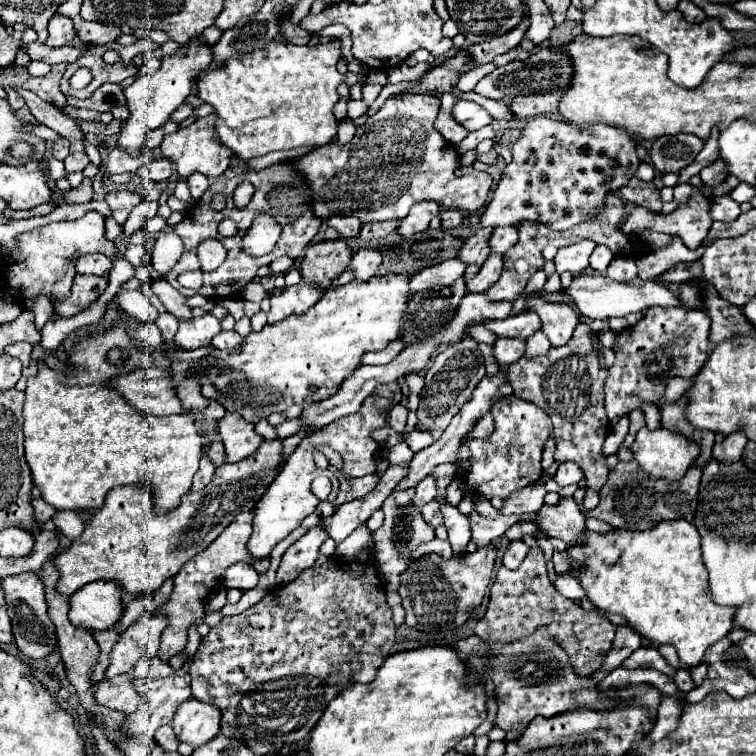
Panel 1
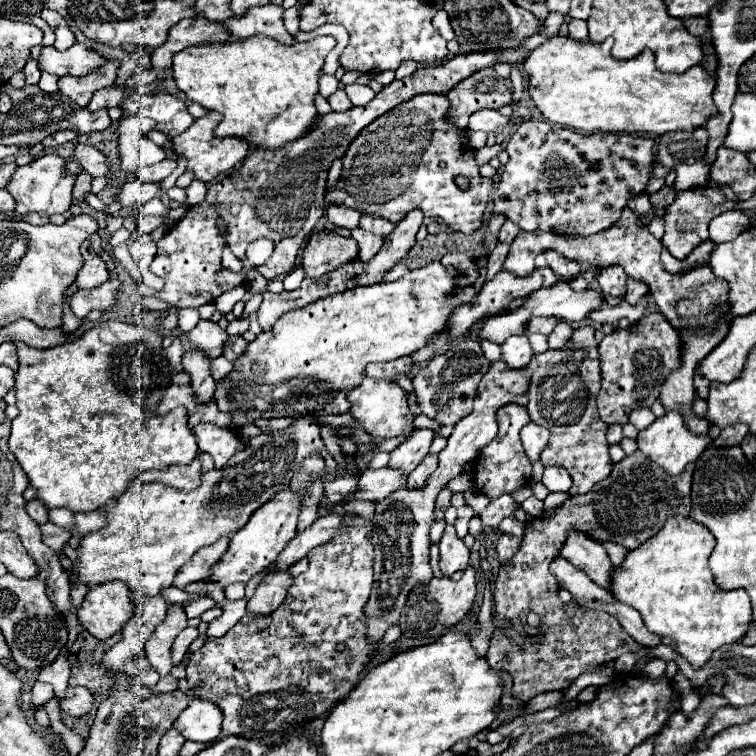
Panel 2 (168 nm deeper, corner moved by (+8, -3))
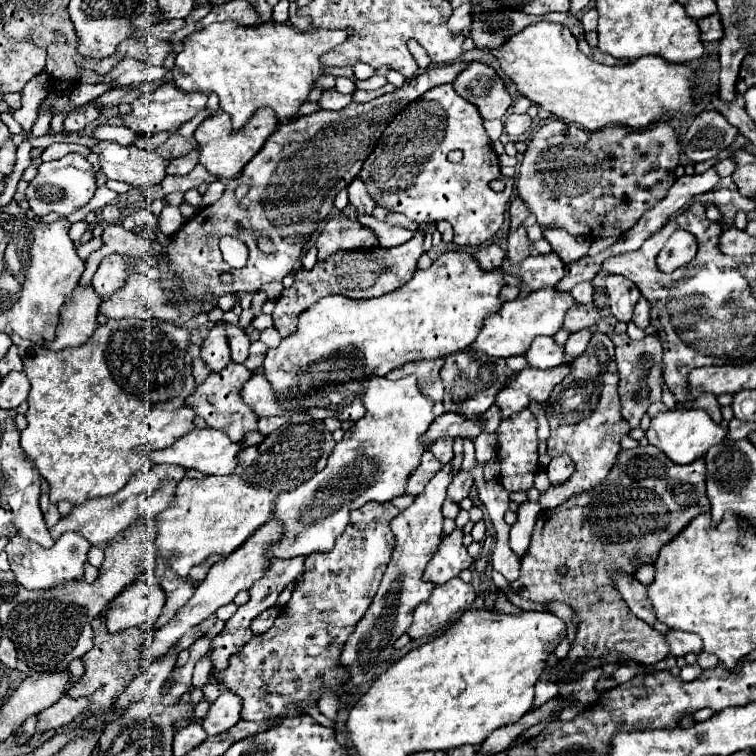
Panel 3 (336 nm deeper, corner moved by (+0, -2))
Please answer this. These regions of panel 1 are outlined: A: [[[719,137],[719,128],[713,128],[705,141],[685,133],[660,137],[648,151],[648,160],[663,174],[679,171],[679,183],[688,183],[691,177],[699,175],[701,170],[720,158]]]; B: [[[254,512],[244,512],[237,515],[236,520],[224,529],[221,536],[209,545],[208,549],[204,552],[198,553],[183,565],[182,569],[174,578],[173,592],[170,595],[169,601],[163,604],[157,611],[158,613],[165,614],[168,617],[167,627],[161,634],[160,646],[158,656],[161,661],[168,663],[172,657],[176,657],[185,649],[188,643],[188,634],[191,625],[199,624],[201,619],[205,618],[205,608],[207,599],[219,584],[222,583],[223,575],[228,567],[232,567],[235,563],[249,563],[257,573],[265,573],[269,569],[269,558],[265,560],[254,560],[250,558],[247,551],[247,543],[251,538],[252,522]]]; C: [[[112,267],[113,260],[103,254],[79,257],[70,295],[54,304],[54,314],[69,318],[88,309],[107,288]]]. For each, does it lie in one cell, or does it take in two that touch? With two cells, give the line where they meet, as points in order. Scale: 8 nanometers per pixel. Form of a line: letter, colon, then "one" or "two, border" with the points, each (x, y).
A: two, border (705, 141), (694, 158), (679, 171)
B: one
C: two, border (76, 274), (104, 276), (107, 278)

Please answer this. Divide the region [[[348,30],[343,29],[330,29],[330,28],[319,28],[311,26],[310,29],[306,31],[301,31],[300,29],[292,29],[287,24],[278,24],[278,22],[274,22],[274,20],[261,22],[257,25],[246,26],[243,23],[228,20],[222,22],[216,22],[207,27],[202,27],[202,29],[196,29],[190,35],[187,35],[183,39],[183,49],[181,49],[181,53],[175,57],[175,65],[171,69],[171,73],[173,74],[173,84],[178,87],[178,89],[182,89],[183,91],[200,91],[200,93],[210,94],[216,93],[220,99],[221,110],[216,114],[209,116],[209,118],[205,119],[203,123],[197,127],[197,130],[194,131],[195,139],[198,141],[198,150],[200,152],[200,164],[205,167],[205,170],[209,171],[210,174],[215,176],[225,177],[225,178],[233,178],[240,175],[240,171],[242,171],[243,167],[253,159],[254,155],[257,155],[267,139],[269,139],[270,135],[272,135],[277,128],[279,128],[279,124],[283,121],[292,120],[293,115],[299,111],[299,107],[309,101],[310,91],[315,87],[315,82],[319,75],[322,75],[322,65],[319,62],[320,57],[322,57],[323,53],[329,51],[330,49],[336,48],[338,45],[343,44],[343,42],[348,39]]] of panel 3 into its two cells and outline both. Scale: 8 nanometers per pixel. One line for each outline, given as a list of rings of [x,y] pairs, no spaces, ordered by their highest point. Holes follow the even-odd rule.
[[[234,20],[216,22],[196,29],[183,39],[183,49],[175,57],[175,65],[171,69],[173,84],[187,92],[216,93],[220,99],[221,110],[231,115],[234,132],[246,125],[260,108],[270,107],[281,122],[292,120],[299,107],[309,101],[310,91],[315,87],[317,77],[322,75],[320,57],[343,44],[348,36],[348,30],[311,26],[310,29],[301,31],[292,29],[287,24],[278,24],[274,20],[252,26]]]
[[[270,107],[260,108],[256,114],[252,115],[250,121],[241,127],[239,131],[234,132],[231,115],[223,112],[209,116],[194,131],[195,139],[198,141],[198,150],[200,152],[200,164],[205,170],[215,176],[233,178],[240,175],[243,167],[257,155],[270,135],[272,135],[281,121],[274,114]]]

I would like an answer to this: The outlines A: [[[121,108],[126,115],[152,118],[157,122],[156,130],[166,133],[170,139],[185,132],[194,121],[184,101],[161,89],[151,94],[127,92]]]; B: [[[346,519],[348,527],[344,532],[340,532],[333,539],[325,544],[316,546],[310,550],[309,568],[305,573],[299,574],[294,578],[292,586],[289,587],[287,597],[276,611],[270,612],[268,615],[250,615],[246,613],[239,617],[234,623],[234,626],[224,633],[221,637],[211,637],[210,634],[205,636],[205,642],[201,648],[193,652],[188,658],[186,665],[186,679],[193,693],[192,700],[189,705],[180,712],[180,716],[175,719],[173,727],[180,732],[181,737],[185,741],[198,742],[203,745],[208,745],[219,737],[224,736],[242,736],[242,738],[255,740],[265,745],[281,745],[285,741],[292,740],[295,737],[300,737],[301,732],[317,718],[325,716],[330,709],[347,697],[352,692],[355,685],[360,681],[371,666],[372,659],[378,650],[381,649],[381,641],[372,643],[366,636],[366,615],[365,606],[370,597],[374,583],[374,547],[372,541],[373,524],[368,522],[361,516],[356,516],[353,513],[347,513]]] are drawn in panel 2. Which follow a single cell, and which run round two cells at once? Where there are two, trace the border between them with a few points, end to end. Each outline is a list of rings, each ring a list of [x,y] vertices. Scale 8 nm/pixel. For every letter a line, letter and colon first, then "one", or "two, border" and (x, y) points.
A: one
B: two, border (193, 697), (211, 701), (220, 710), (222, 714), (220, 723), (221, 735)

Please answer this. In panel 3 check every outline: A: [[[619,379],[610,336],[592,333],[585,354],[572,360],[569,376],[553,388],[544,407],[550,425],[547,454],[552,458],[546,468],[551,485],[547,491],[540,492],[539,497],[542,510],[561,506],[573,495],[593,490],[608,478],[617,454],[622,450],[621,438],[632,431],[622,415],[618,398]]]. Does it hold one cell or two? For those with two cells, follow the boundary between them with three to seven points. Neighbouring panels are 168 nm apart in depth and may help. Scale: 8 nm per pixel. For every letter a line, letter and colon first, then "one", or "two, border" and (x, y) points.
A: two, border (552, 458), (563, 453), (566, 454), (574, 462), (574, 470), (563, 482), (551, 484)

